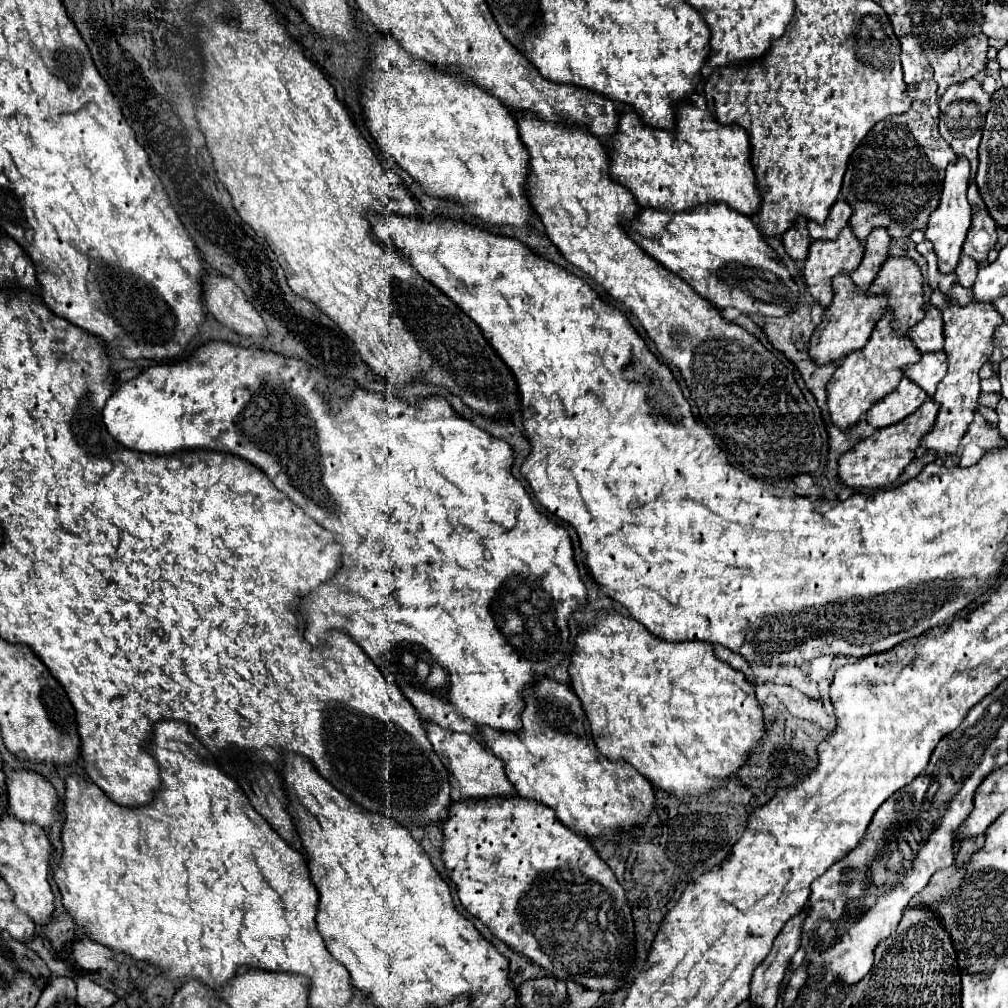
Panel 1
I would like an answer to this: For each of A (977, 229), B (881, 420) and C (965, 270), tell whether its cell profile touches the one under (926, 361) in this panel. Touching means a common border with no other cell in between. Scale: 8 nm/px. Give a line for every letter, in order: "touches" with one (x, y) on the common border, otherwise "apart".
A: apart
B: touches (917, 385)
C: apart

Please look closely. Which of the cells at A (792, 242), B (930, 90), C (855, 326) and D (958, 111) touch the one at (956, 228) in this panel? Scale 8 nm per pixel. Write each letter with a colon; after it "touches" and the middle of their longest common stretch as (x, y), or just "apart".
A: apart
B: touches (940, 194)
C: apart
D: touches (969, 166)

